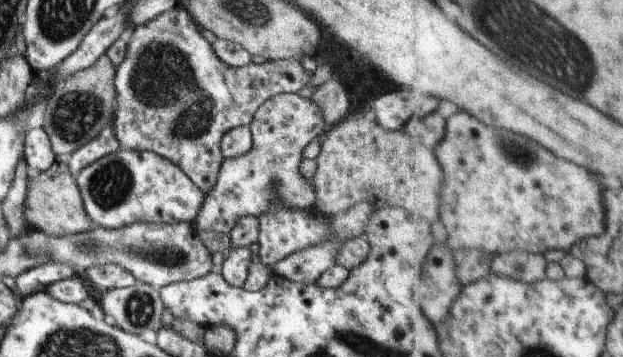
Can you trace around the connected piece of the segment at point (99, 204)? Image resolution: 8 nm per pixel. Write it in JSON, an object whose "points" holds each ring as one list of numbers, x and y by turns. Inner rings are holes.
{"points":[[120,147,116,152,104,155,90,163,74,175,83,205,90,220,99,227,116,230,130,226,135,222,150,224,177,225,193,224,200,212,204,195,196,185,168,159,147,150,128,150]]}

